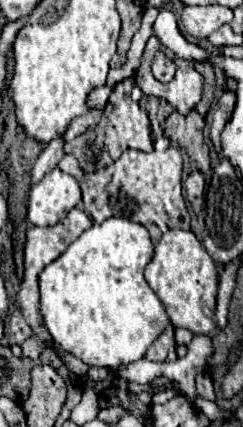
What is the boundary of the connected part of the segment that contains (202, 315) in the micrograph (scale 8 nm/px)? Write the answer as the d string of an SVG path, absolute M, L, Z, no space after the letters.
M169 230L161 236L155 246L155 256L145 268L145 280L153 288L153 292L163 302L167 316L175 328L191 330L193 334L217 336L221 328L213 322L215 306L217 306L217 282L219 274L215 262L197 240L193 232L185 230Z

